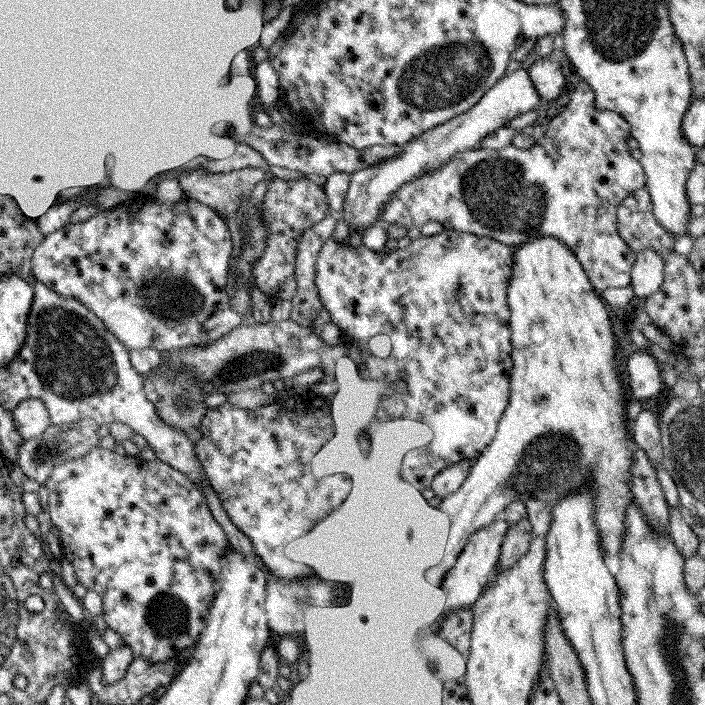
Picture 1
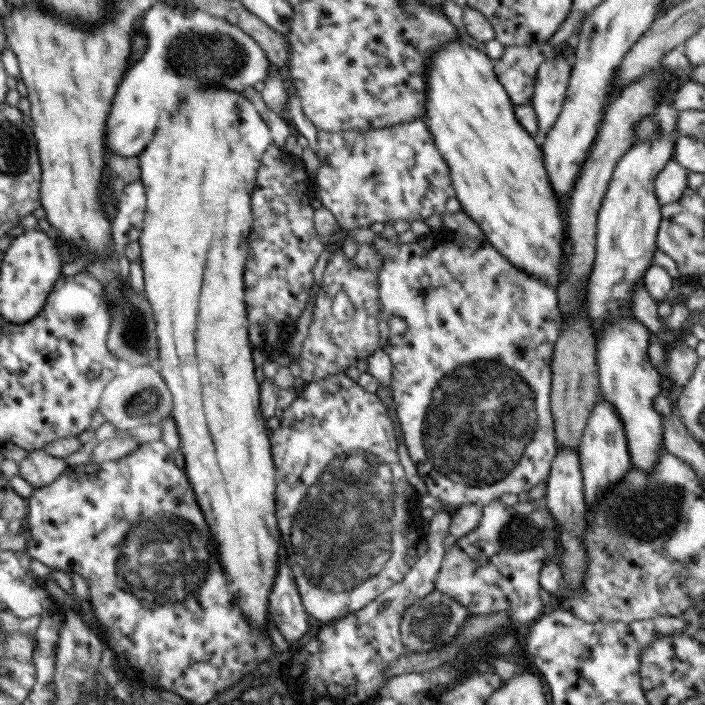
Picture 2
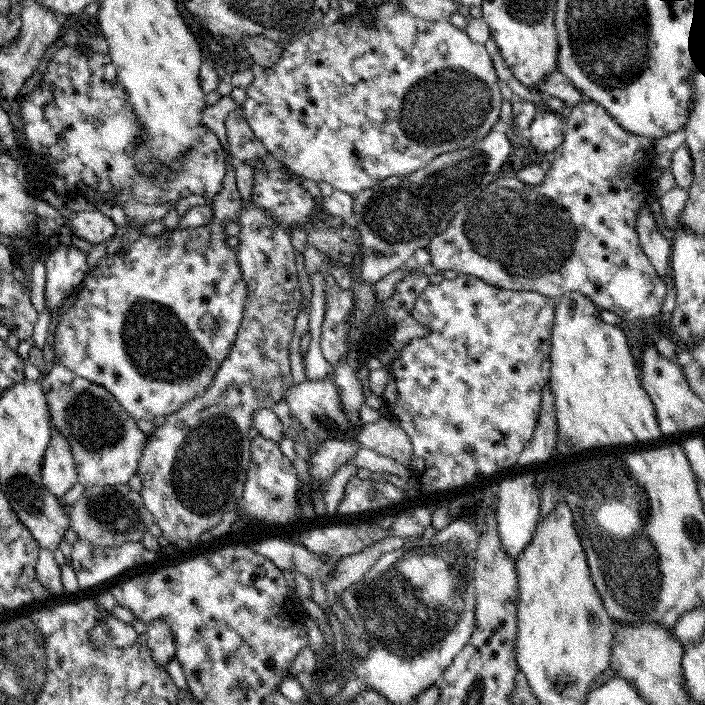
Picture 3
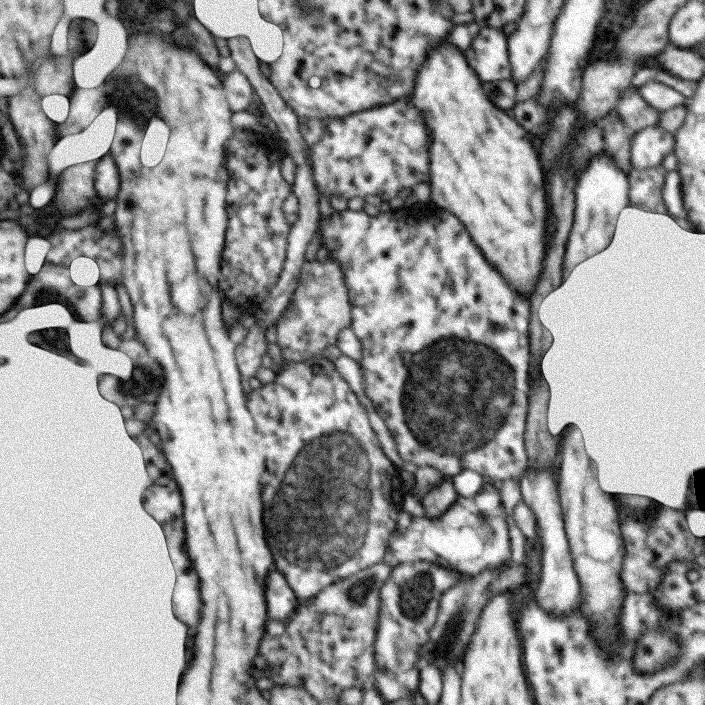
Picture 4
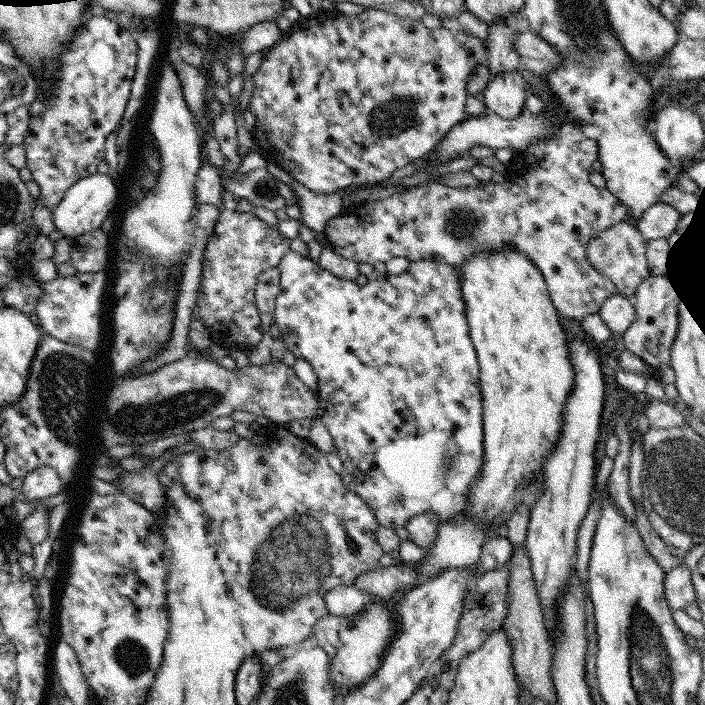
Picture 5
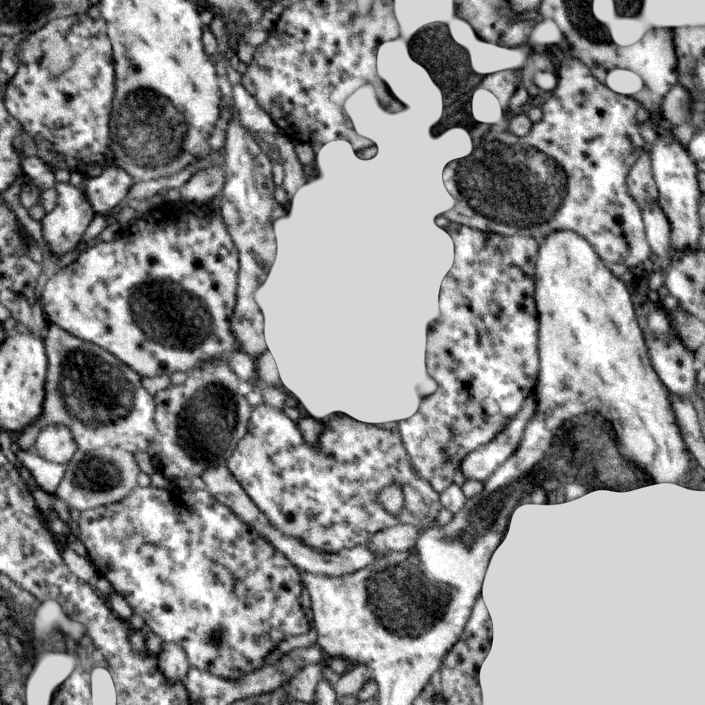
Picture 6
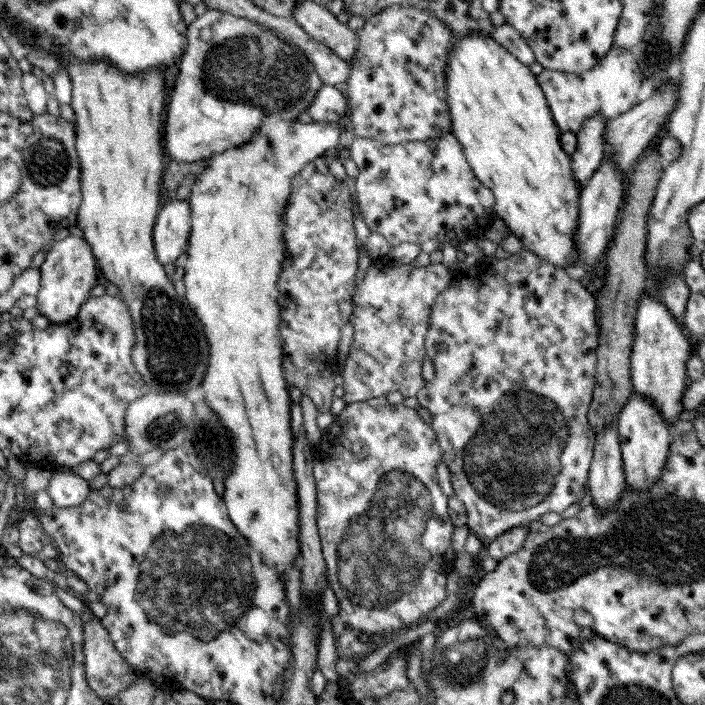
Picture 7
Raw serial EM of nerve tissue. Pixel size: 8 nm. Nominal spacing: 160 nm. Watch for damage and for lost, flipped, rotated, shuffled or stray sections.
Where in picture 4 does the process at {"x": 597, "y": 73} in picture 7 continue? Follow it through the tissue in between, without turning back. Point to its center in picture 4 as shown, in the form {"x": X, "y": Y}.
{"x": 489, "y": 58}

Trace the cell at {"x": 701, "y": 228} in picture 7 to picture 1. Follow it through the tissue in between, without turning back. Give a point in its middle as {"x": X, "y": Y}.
{"x": 703, "y": 186}

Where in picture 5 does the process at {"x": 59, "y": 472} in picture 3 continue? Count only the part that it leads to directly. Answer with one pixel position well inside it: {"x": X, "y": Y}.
{"x": 43, "y": 484}

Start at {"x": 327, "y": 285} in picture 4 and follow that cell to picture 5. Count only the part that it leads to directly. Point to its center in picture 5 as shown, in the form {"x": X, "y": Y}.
{"x": 180, "y": 398}

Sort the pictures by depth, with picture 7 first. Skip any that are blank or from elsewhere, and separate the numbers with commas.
7, 2, 4, 5, 1, 6, 3

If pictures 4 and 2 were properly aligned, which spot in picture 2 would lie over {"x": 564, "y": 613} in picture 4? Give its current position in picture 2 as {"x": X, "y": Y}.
{"x": 589, "y": 640}

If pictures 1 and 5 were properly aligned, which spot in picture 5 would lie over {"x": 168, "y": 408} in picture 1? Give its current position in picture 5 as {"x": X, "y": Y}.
{"x": 122, "y": 446}

